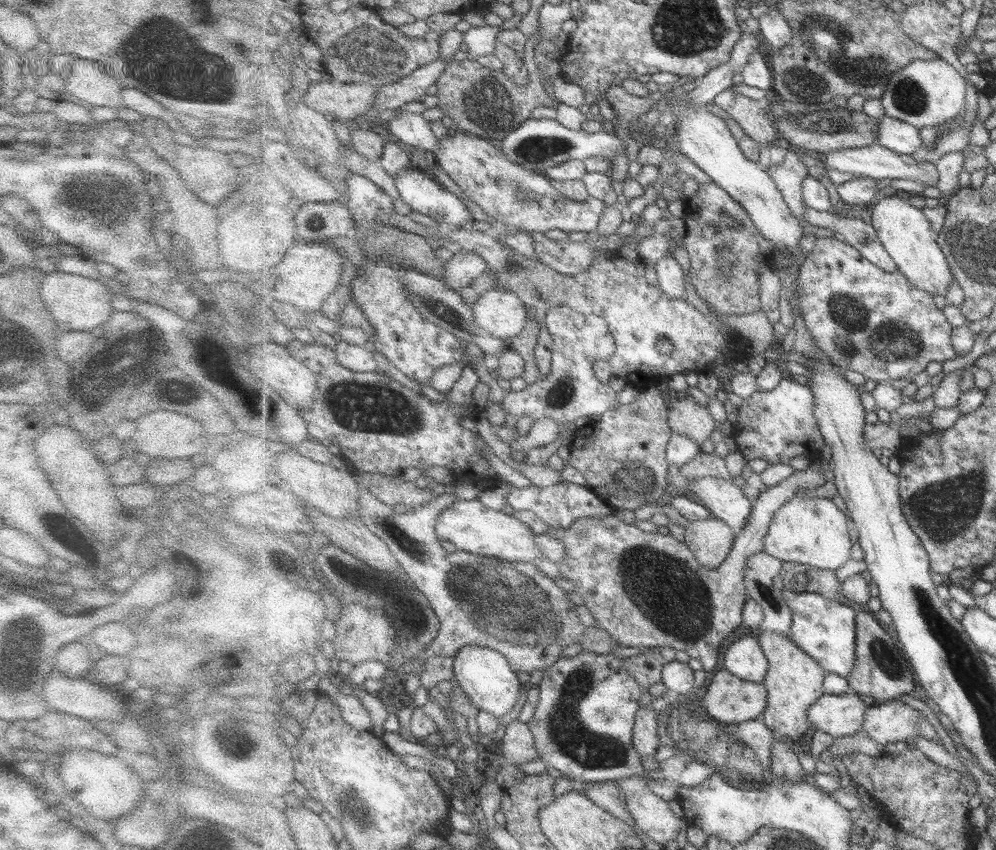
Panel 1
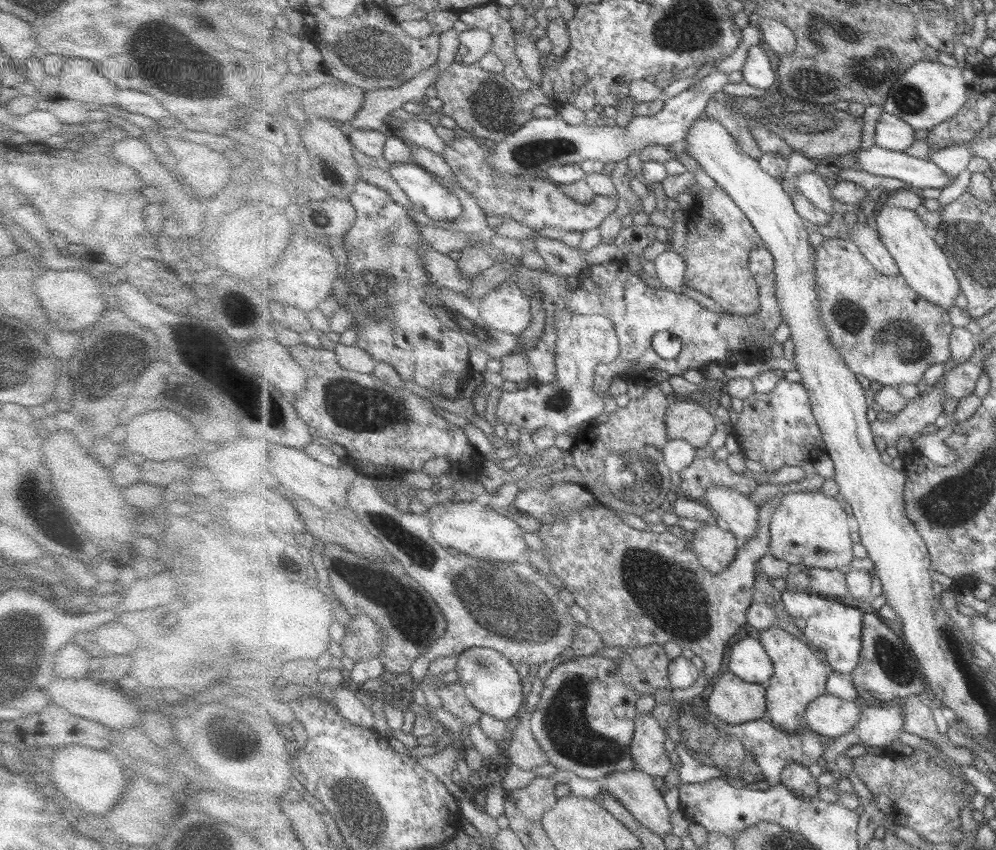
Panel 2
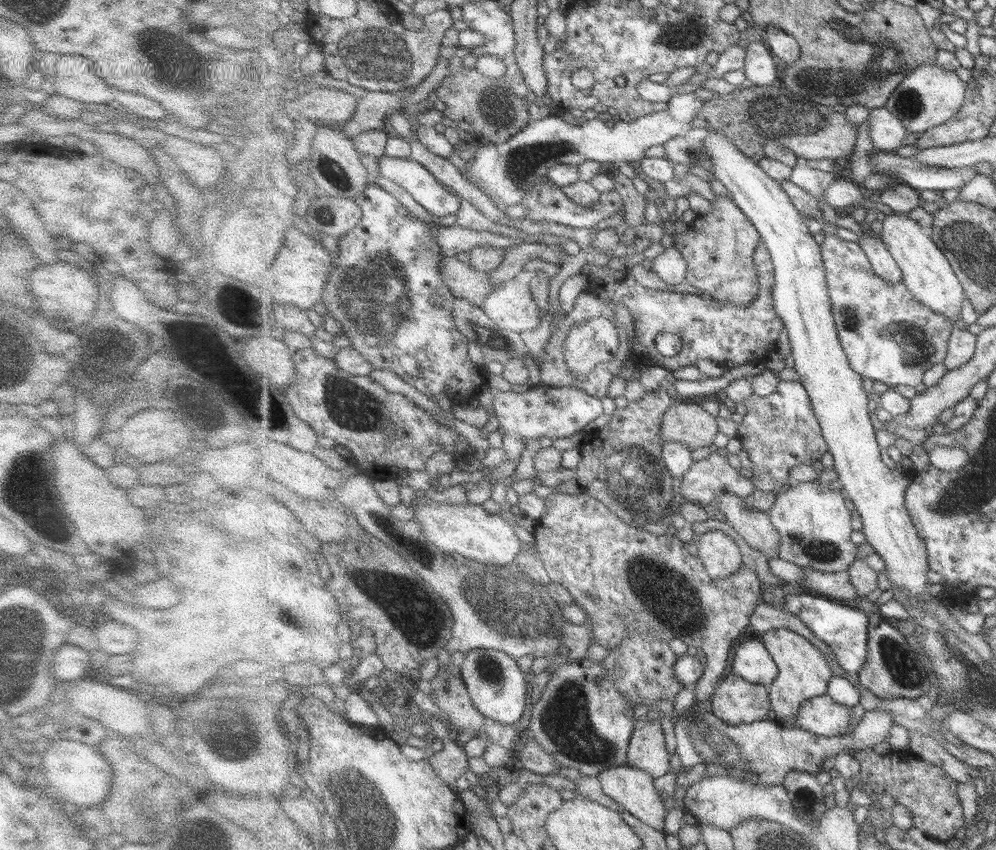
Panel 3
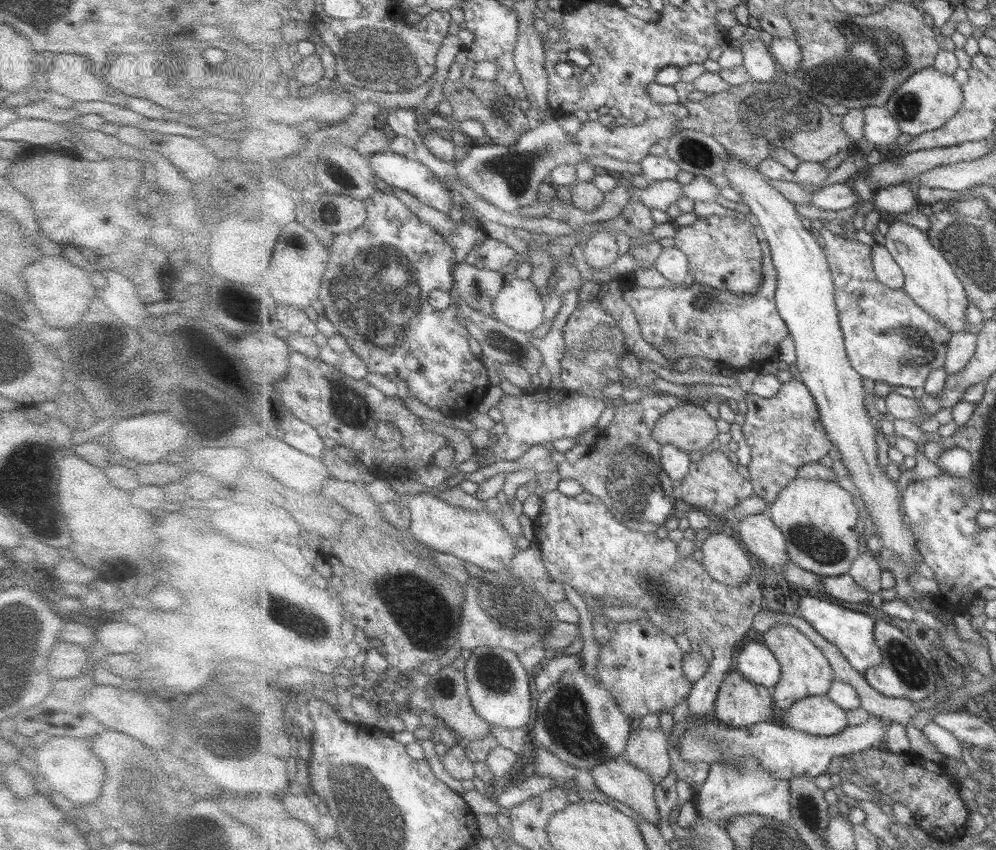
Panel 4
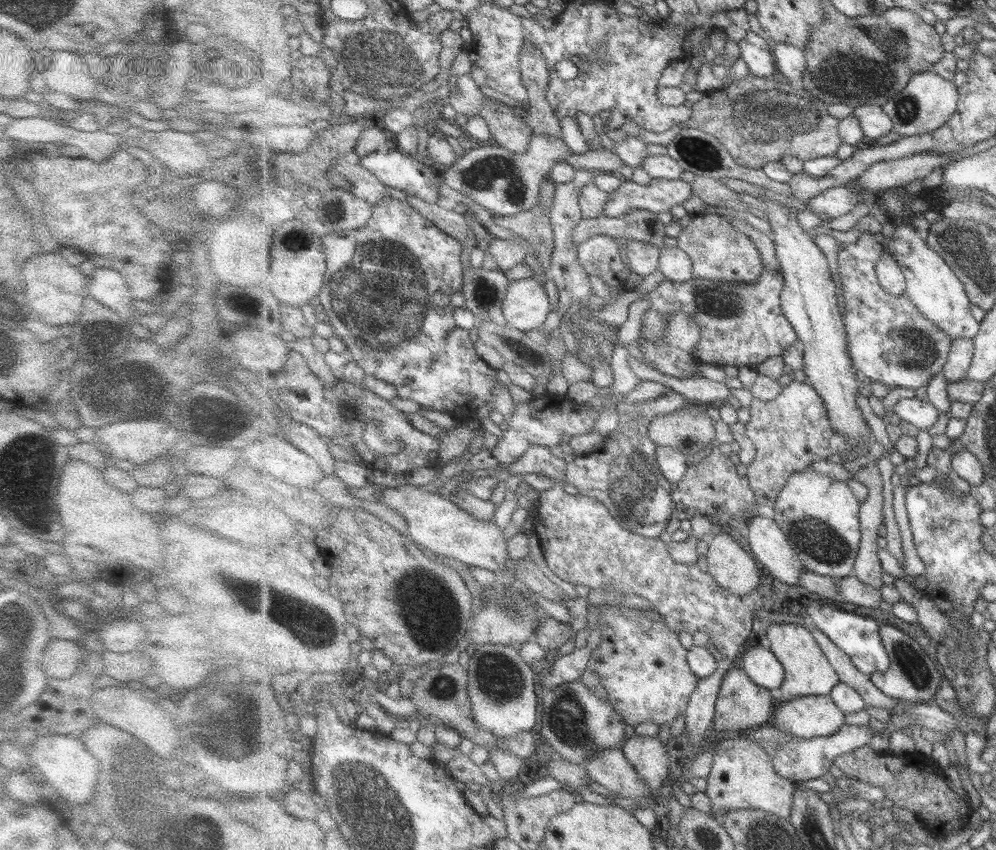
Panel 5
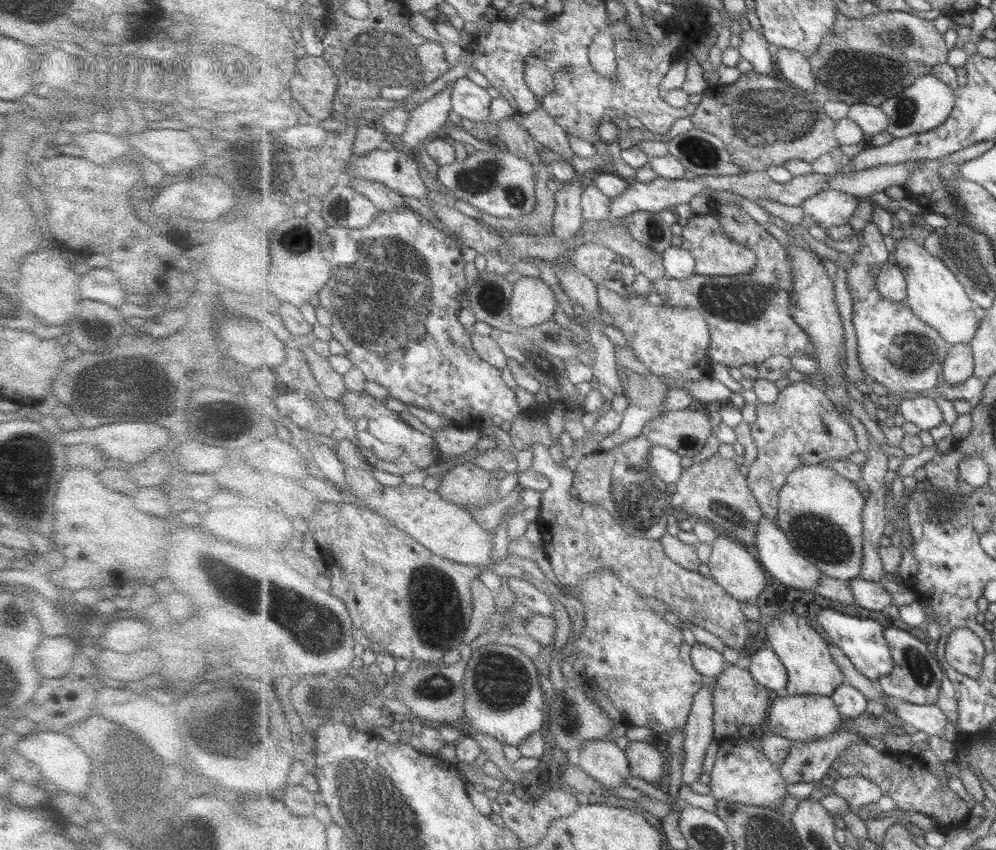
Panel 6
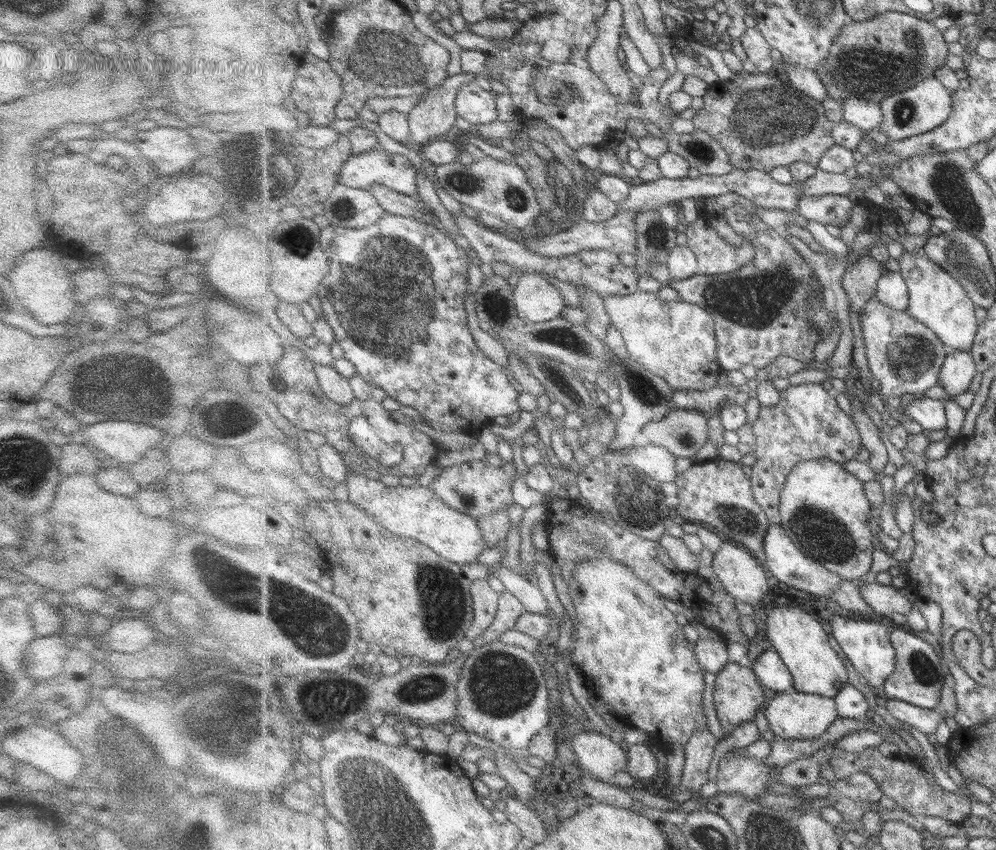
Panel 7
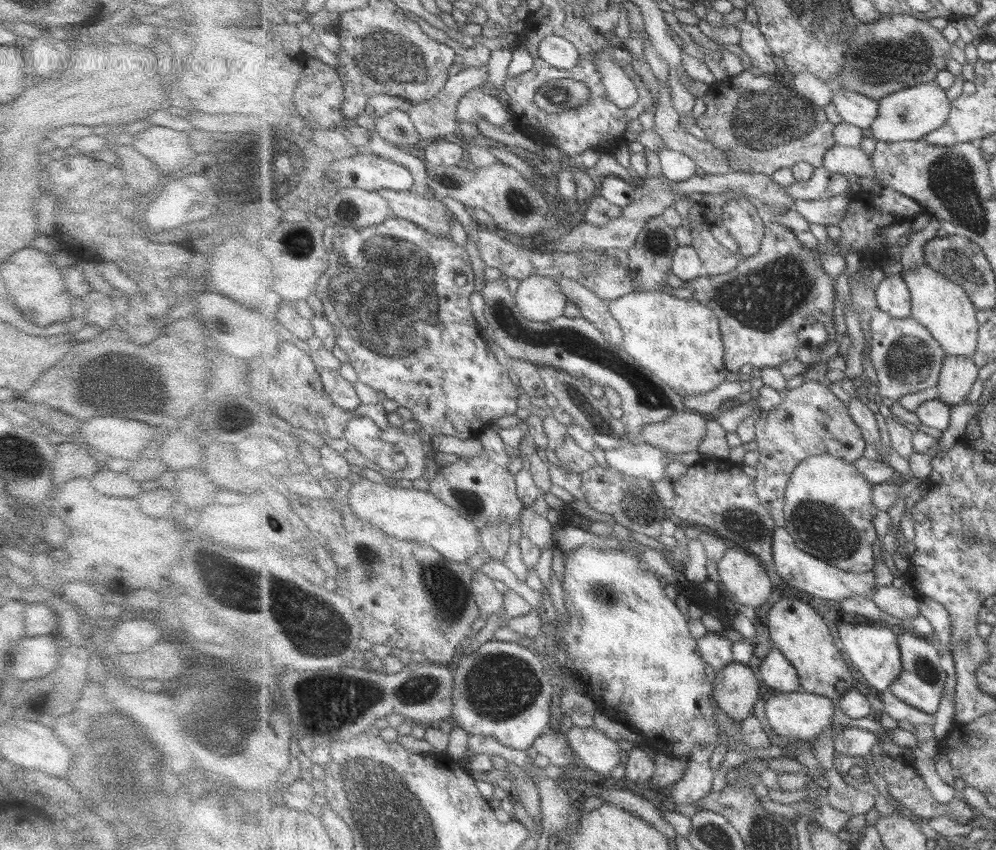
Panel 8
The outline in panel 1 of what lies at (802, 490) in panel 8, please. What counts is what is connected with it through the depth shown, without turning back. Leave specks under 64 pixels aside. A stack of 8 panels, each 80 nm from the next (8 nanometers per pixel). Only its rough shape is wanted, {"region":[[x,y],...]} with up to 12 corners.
{"region":[[797,494],[764,552],[835,571],[851,558],[849,516]]}

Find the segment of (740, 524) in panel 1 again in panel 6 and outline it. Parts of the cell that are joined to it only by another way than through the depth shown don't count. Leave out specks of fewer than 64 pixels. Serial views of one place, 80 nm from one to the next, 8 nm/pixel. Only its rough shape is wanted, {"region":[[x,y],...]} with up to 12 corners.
{"region":[[764,517],[754,547],[772,581],[815,592],[826,576]]}

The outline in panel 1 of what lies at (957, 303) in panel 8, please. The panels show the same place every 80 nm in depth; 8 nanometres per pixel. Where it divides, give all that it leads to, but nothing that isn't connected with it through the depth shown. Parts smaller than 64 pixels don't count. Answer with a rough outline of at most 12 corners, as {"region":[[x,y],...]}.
{"region":[[879,196],[871,223],[898,271],[931,297],[953,281],[923,210]]}

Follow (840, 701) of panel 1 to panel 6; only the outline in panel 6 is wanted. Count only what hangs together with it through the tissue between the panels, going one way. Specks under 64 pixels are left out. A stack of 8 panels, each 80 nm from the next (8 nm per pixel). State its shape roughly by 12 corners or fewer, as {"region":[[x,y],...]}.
{"region":[[775,694],[765,724],[793,742],[829,737],[843,715],[828,696]]}

